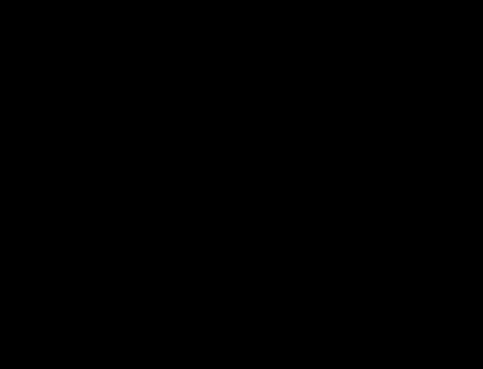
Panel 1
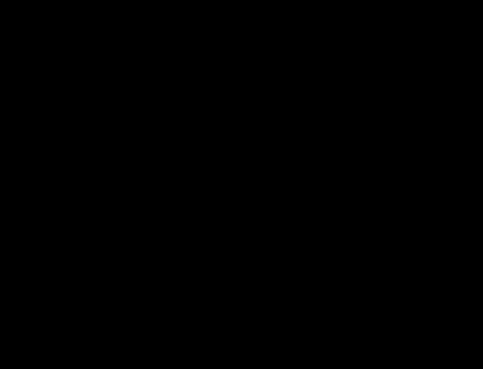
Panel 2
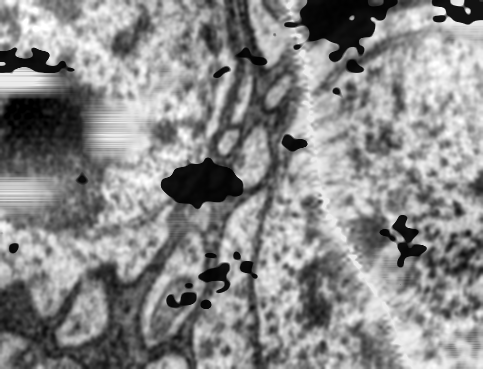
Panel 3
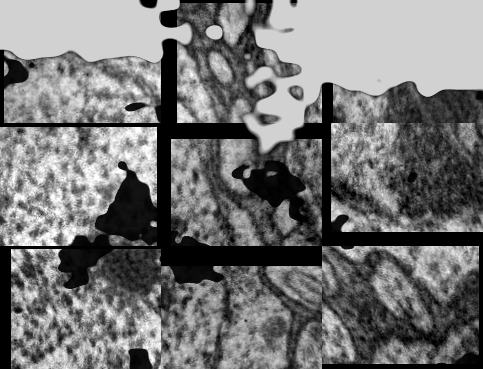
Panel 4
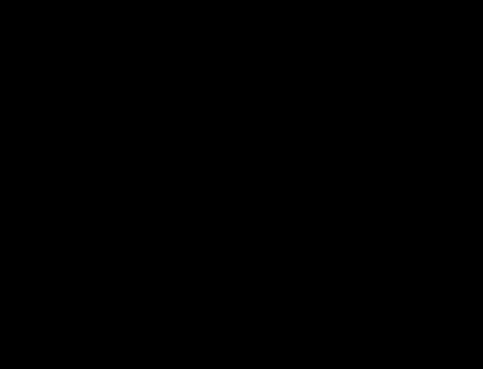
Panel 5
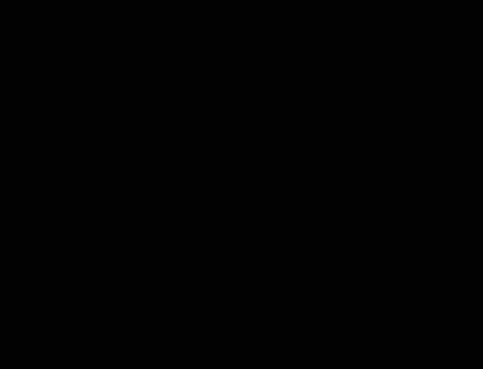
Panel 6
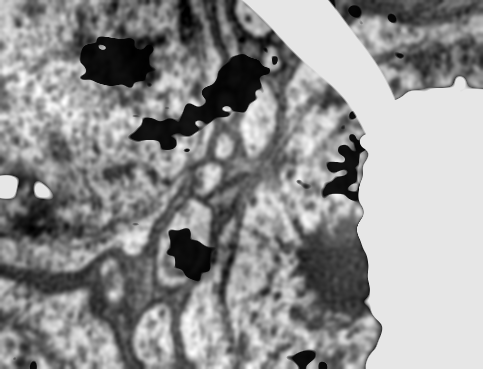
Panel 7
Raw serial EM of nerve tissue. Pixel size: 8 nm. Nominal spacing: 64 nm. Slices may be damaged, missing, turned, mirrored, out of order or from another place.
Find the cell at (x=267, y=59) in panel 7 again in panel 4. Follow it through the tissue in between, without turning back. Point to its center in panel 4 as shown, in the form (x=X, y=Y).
(x=219, y=65)

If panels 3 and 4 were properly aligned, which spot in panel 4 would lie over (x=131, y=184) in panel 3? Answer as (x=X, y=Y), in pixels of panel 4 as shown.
(x=366, y=157)

